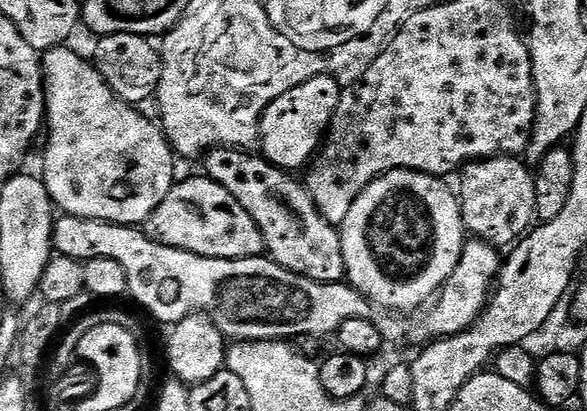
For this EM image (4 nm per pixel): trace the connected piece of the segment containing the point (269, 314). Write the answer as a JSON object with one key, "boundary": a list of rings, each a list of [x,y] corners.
{"boundary":[[[60,215],[55,218],[52,226],[52,243],[55,252],[61,257],[73,257],[79,261],[93,261],[101,257],[102,259],[114,259],[122,267],[122,271],[126,271],[126,279],[128,280],[128,293],[133,297],[150,316],[156,321],[161,321],[165,327],[177,325],[182,319],[191,317],[193,315],[203,315],[209,317],[213,323],[218,327],[218,331],[225,339],[231,339],[233,342],[238,341],[284,341],[285,339],[293,339],[300,335],[310,335],[319,339],[326,338],[329,335],[335,334],[336,330],[340,329],[342,323],[346,323],[346,319],[372,319],[374,327],[378,327],[378,331],[382,331],[385,342],[392,343],[392,341],[409,341],[410,344],[416,345],[415,347],[423,347],[433,341],[440,340],[441,337],[456,337],[459,333],[464,333],[470,328],[471,325],[480,317],[481,311],[488,305],[488,298],[492,296],[492,291],[496,283],[496,276],[500,273],[502,264],[502,253],[497,246],[491,245],[488,241],[481,241],[479,239],[468,239],[464,242],[464,250],[462,251],[462,259],[458,259],[458,267],[454,267],[454,275],[450,275],[450,279],[446,279],[446,283],[440,286],[435,298],[432,310],[423,317],[423,312],[413,311],[407,315],[401,315],[391,311],[385,311],[379,307],[374,308],[372,302],[368,301],[357,289],[353,289],[347,283],[337,283],[334,285],[324,285],[321,281],[311,281],[305,277],[299,277],[297,273],[286,271],[275,261],[269,259],[267,256],[261,255],[258,257],[243,257],[237,261],[230,259],[210,259],[202,255],[194,255],[190,251],[182,251],[174,247],[166,247],[162,243],[154,243],[148,234],[141,231],[139,228],[130,225],[112,225],[108,221],[95,221],[94,219],[86,219],[85,217],[69,217],[67,215]]]}

